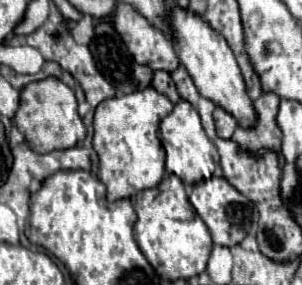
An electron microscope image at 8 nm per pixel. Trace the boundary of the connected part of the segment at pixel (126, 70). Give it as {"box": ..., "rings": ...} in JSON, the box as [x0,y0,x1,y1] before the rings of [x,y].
{"box":[89,21,153,95],"rings":[[[109,21],[95,25],[95,35],[89,43],[89,51],[99,73],[115,87],[119,95],[151,85],[153,71],[131,59],[125,43],[119,39],[119,33]]]}

